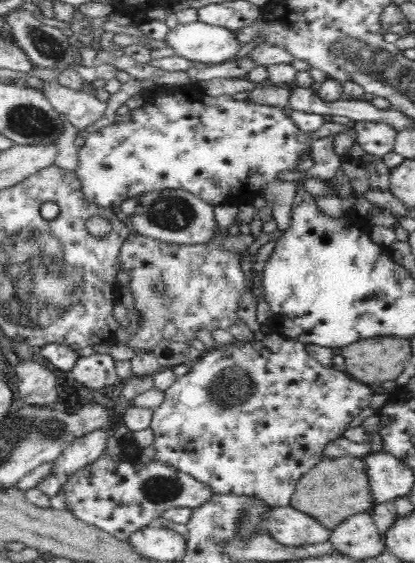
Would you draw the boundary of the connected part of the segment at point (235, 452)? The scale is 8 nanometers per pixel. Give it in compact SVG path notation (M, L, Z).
M273 328L268 335L260 335L256 342L235 341L228 346L216 346L207 350L199 356L198 361L192 364L192 368L185 376L177 378L165 391L164 402L158 408L154 408L151 420L154 433L153 445L156 450L153 460L159 460L180 472L193 476L208 485L216 495L257 496L271 508L285 507L291 504L298 480L324 458L324 448L328 446L328 442L344 437L344 432L349 428L348 424L354 421L366 406L369 406L373 394L373 388L370 386L352 379L344 371L336 370L333 366L320 364L307 353L303 342L292 340Z

